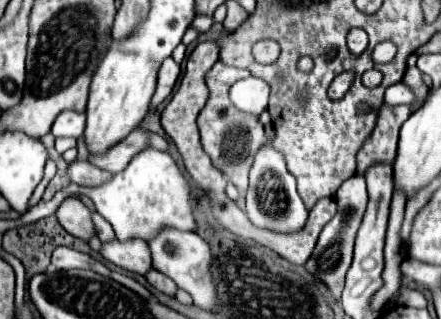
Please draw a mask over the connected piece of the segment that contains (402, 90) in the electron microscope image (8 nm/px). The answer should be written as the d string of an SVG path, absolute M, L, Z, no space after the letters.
M403 83L389 85L387 91L385 91L385 103L387 105L391 105L391 103L411 103L411 101L413 101L413 93Z

